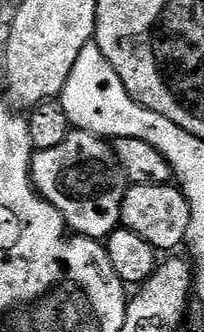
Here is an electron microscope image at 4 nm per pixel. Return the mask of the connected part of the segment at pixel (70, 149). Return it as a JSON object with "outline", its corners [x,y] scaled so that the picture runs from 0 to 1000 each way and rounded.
{"outline":[[[343,389],[328,422],[309,422],[289,446],[167,461],[142,515],[162,524],[181,581],[319,654],[319,678],[353,702],[510,723],[549,693],[593,681],[623,539],[549,437],[520,419]]]}

